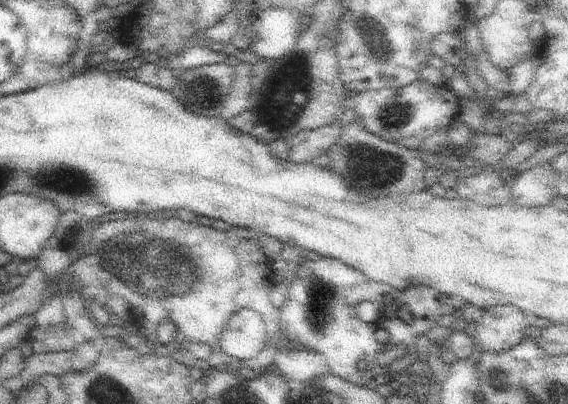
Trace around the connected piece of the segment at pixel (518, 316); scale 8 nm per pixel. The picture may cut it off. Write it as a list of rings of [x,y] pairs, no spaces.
[[[515,305],[489,307],[475,323],[475,345],[481,351],[507,351],[527,335],[527,329],[527,315]]]

